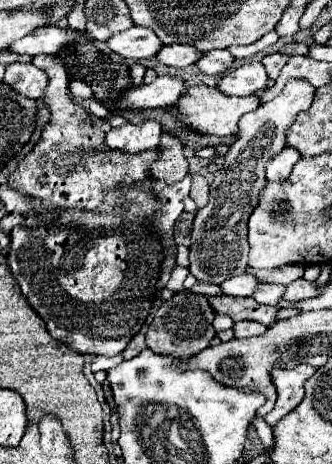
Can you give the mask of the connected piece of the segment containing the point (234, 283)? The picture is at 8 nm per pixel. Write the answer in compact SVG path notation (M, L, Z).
M241 274L241 276L227 278L227 280L221 284L221 292L227 294L227 296L251 296L257 284L259 284L259 282L257 282L255 276L251 276L251 274Z

